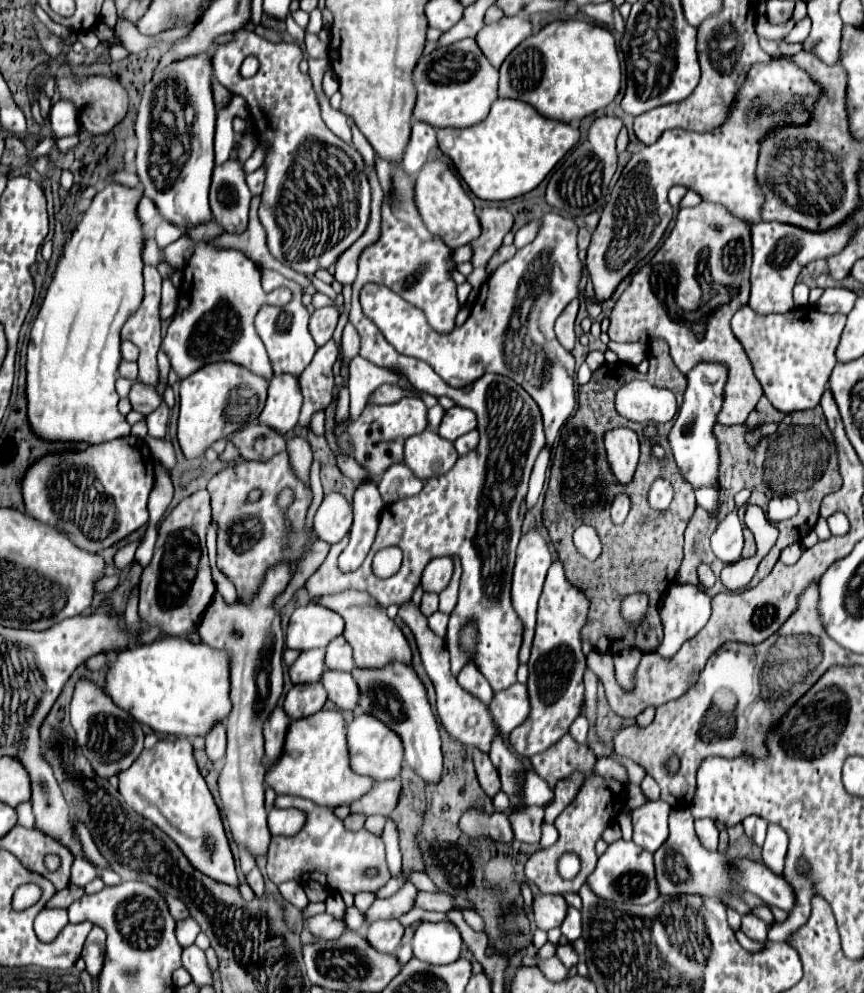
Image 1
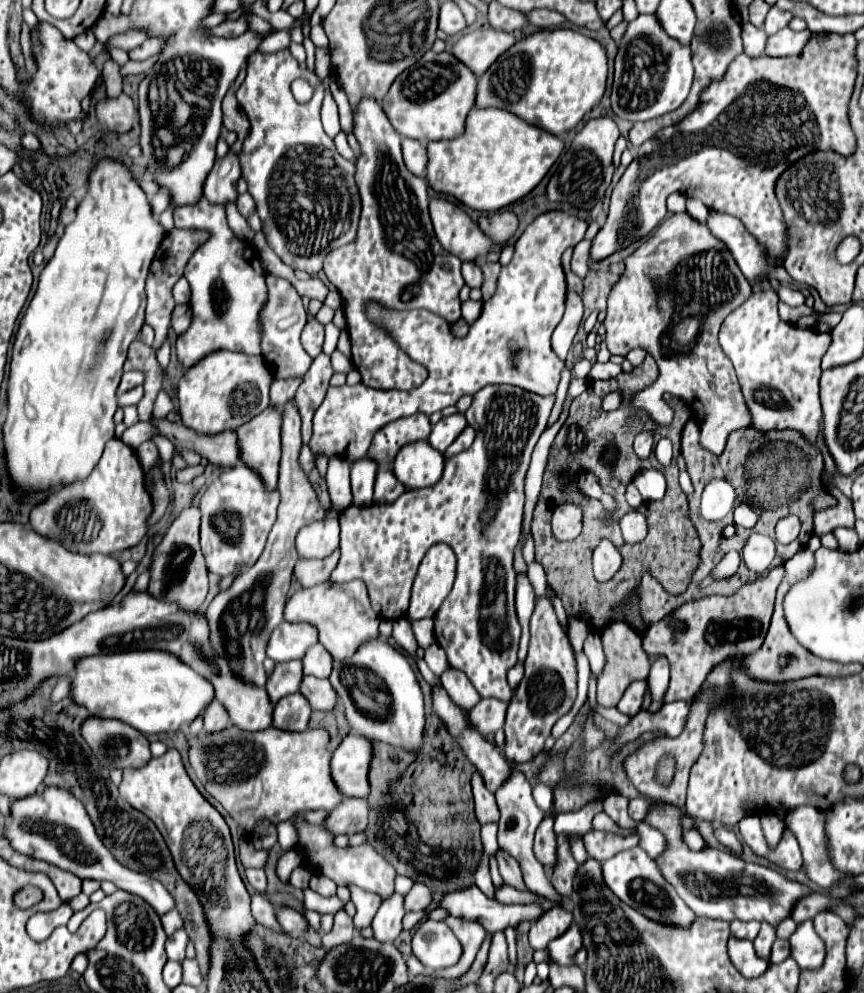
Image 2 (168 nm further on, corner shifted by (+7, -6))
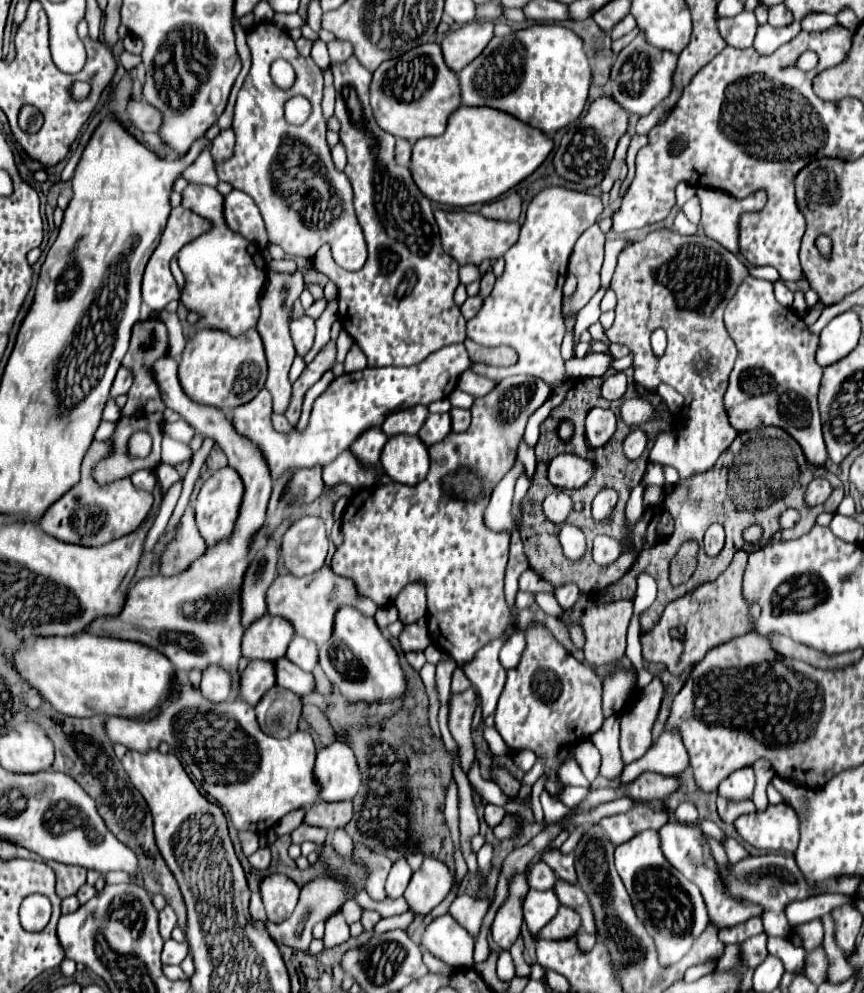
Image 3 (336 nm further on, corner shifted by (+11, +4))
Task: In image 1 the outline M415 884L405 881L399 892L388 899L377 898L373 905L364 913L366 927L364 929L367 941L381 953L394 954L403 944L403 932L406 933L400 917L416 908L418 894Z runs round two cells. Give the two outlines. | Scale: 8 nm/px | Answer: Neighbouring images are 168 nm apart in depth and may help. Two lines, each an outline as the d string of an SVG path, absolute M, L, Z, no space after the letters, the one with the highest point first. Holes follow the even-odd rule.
M405 881L399 892L392 897L375 899L373 905L364 913L366 927L376 919L400 918L405 913L408 914L413 908L416 908L419 892L415 884Z
M400 918L376 919L364 929L370 945L381 953L389 954L394 954L403 944L403 932L406 933L406 930Z

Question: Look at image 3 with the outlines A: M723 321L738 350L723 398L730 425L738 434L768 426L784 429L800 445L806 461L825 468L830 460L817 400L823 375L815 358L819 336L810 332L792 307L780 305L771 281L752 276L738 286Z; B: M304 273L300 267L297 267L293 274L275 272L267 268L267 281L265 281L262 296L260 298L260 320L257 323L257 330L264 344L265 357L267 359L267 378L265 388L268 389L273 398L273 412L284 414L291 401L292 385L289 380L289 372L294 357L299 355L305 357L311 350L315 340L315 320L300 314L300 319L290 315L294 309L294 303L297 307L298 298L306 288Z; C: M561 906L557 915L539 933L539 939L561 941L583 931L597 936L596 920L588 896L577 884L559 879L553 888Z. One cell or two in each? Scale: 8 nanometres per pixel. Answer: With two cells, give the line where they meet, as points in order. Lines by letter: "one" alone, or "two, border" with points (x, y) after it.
A: one
B: two, border (292, 316), (288, 327), (291, 341), (297, 354)
C: two, border (561, 905), (563, 904), (573, 909), (579, 915), (582, 930)

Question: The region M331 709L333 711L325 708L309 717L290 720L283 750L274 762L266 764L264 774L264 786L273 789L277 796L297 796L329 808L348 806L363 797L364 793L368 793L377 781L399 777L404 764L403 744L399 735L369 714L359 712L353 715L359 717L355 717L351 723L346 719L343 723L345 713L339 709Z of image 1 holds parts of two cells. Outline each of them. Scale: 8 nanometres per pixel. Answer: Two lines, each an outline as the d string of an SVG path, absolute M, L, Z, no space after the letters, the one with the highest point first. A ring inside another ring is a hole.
M325 708L309 717L290 720L284 737L283 750L274 762L266 764L264 774L264 786L273 789L277 796L297 796L313 801L319 806L335 808L351 805L352 802L363 797L364 793L368 793L376 783L372 778L360 776L351 769L346 739L346 719L343 723L343 716L346 715L339 709L331 709L333 711L327 711L328 708Z
M359 712L353 716L356 715L359 717L355 717L351 723L350 720L347 721L346 726L351 769L354 773L370 777L375 782L398 778L404 764L403 744L399 735L369 714Z

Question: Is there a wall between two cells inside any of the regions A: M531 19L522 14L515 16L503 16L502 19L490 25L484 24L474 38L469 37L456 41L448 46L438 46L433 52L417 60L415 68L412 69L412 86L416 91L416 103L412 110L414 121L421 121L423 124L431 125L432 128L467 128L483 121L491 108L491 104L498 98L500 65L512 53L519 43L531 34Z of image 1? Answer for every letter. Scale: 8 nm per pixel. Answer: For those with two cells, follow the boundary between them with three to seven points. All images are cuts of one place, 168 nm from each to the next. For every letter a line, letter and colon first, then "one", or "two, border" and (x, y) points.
A: two, border (474, 38), (475, 44), (482, 54), (497, 69)

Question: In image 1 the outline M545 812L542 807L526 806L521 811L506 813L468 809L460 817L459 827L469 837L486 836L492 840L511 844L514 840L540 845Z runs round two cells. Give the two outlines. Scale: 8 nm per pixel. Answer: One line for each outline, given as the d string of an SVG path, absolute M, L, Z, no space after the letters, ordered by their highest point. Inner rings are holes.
M526 806L521 811L508 810L513 828L514 840L531 844L540 845L542 828L545 812L542 807Z
M478 808L468 809L468 812L460 817L459 827L469 837L486 836L506 844L511 844L514 841L508 812L484 812Z

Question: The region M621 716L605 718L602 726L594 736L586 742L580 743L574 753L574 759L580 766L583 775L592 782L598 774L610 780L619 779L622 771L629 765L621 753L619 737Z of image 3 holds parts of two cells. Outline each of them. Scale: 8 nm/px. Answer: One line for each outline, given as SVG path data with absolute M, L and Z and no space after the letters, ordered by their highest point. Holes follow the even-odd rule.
M621 716L605 718L598 732L594 733L594 736L589 739L591 744L597 747L601 753L600 774L608 780L619 779L623 773L622 771L629 767L628 763L624 765L626 759L622 755L619 745L620 718Z
M591 741L580 743L573 755L576 763L580 766L583 775L588 781L592 782L598 774L602 763L602 757L599 749L591 744Z

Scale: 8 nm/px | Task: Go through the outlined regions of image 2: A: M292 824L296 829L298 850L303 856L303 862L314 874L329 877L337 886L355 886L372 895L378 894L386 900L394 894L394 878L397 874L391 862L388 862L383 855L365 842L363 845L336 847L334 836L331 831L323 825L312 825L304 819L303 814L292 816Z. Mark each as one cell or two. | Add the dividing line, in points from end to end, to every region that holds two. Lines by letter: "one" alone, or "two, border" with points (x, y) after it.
A: one

